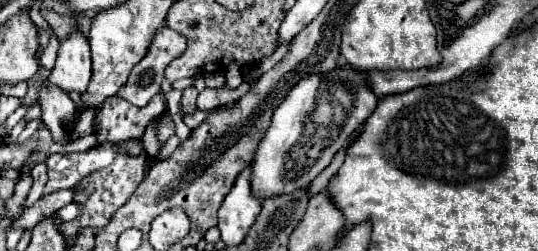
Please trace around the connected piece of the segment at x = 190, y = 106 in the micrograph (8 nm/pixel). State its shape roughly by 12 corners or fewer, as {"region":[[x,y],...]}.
{"region":[[196,87],[182,91],[184,113],[196,111]]}

